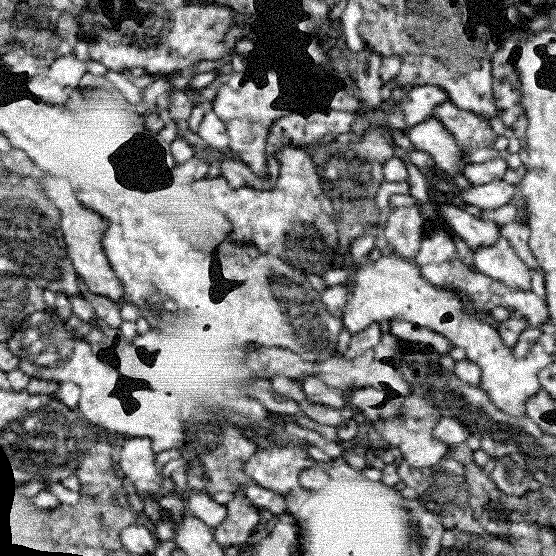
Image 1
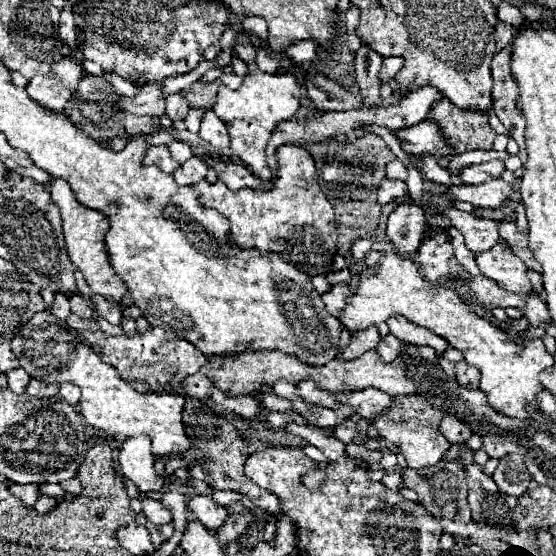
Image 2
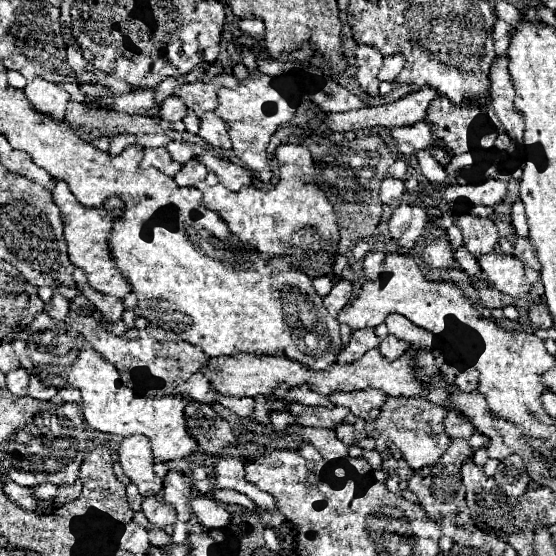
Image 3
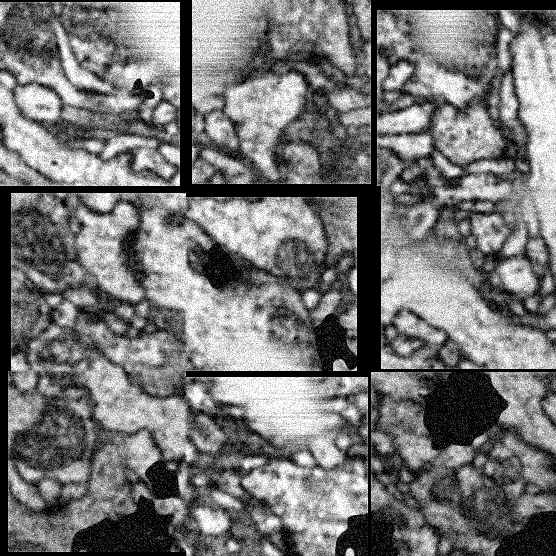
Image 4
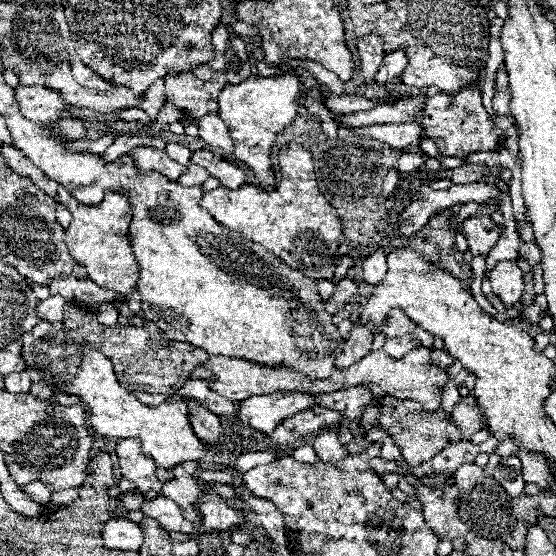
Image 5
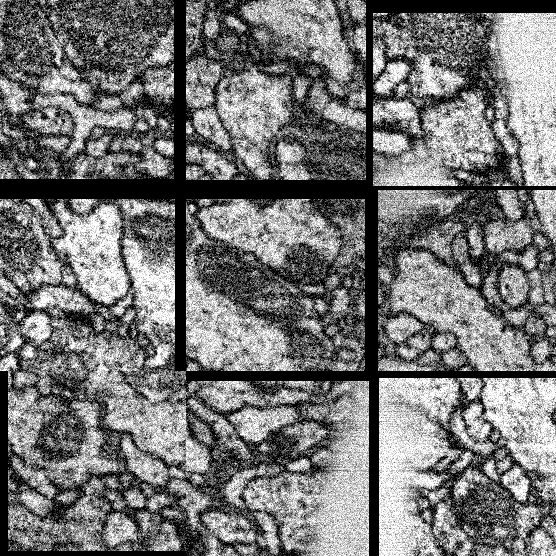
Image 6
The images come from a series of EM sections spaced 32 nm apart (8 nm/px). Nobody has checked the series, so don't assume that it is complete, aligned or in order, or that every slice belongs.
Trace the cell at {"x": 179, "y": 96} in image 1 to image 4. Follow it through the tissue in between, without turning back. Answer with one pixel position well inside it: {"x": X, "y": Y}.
{"x": 166, "y": 112}

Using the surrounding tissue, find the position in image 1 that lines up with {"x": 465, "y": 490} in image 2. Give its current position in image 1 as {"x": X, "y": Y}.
{"x": 465, "y": 490}

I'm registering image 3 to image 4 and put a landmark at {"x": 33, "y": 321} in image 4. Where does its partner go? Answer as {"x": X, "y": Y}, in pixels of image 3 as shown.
{"x": 23, "y": 314}

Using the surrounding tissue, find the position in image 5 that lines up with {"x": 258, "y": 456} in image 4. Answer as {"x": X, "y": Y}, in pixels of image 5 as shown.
{"x": 261, "y": 450}

